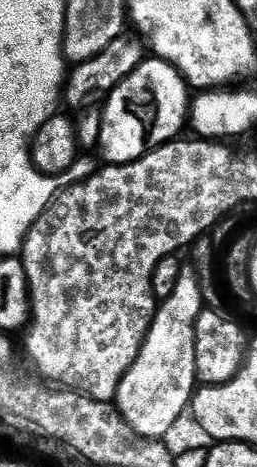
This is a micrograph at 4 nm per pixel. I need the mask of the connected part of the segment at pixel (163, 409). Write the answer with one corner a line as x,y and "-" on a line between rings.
182,268
179,283
175,283
175,291
171,291
171,295
166,301
158,304
147,339
143,343
135,363
129,368
127,375
123,375
123,379
119,383
119,391
115,398
117,410
127,419
133,430
144,437
168,438
167,435
172,431
173,424
184,413
186,416
187,410
190,408
194,392
199,385
195,371
195,323
199,319
202,308
201,288
196,268

